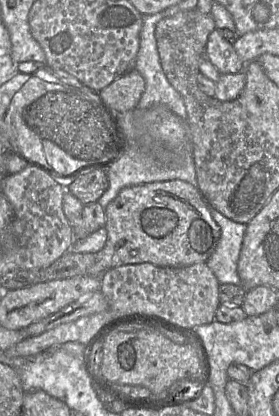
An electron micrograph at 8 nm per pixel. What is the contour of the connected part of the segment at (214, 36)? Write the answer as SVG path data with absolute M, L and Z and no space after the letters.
M217 29L208 36L205 57L221 75L237 74L246 66L238 57L232 43L226 41Z

